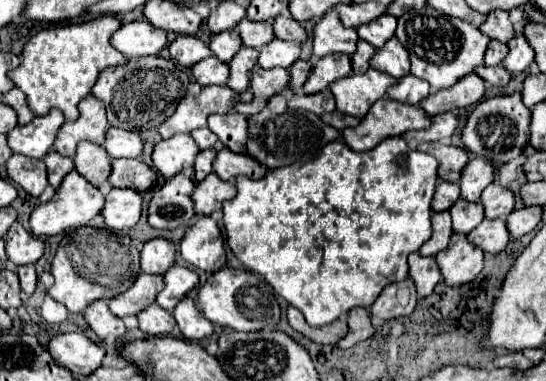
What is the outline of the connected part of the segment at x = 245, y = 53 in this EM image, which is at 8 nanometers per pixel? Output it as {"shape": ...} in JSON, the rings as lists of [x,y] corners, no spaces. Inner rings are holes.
{"shape":[[[244,46],[236,58],[230,62],[232,78],[228,80],[228,86],[236,92],[246,92],[250,86],[250,70],[258,64],[258,50]]]}

